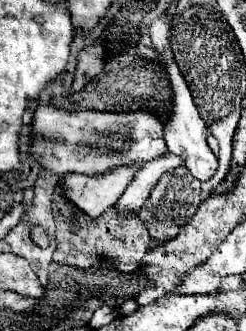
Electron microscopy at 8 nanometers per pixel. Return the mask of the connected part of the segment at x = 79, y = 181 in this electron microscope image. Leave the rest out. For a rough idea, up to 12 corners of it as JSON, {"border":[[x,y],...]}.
{"border":[[130,164],[98,176],[66,174],[64,196],[96,218],[134,180]]}

